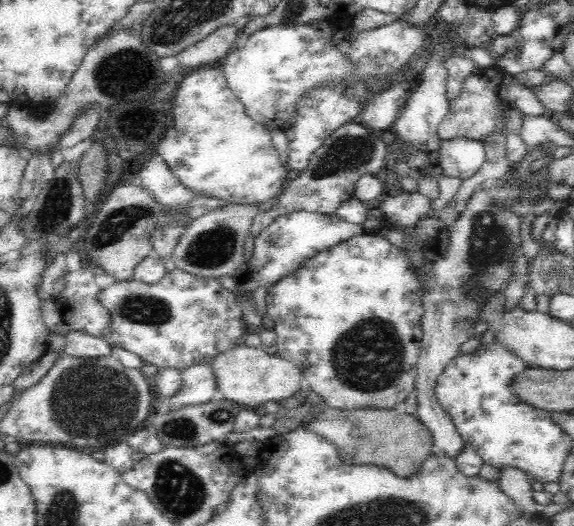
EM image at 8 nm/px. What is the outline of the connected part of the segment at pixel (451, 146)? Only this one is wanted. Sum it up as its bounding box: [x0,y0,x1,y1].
[438,137,484,179]

